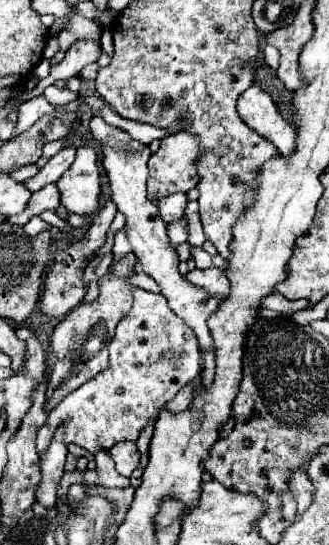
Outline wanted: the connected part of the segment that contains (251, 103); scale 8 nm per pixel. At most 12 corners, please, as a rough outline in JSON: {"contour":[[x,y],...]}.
{"contour":[[250,86],[236,102],[240,118],[282,156],[294,154],[296,128],[280,120],[272,98]]}

